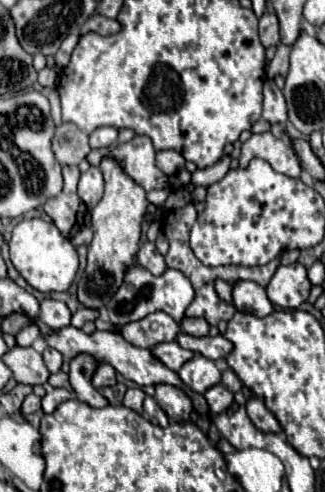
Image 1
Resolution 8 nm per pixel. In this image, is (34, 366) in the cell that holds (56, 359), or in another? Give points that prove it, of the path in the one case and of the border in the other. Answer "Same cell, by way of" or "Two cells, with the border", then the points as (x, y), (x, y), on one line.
Two cells, with the border (42, 354), (43, 360), (45, 361), (47, 368), (49, 369), (50, 375)

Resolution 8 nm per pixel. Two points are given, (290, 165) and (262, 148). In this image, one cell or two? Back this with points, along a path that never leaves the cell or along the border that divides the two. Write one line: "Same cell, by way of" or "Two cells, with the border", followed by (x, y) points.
Same cell, by way of (284, 161), (261, 149)

